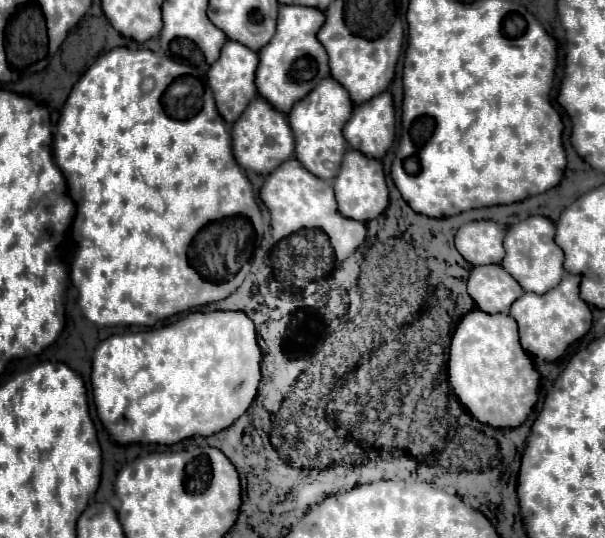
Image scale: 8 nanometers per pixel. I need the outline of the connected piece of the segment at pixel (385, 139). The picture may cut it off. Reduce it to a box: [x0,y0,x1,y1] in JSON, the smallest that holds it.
[344,91,396,159]

